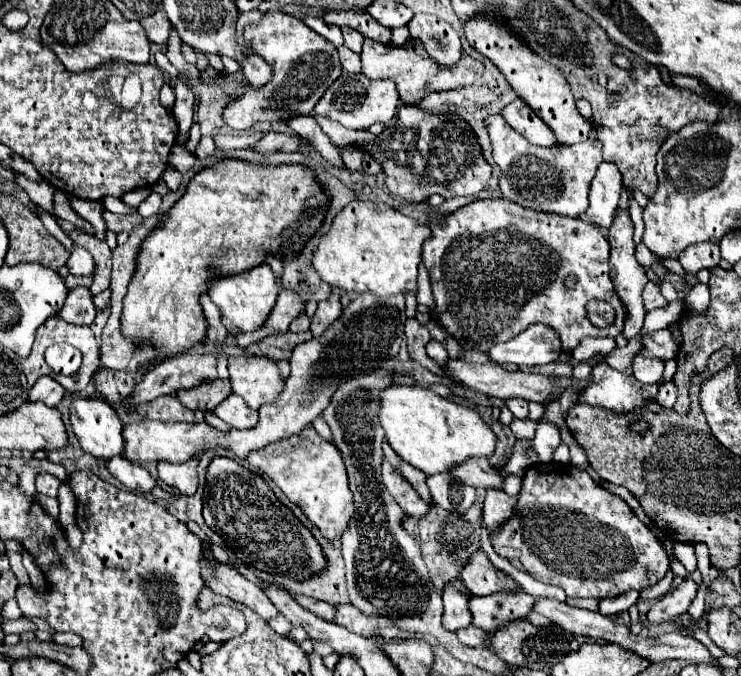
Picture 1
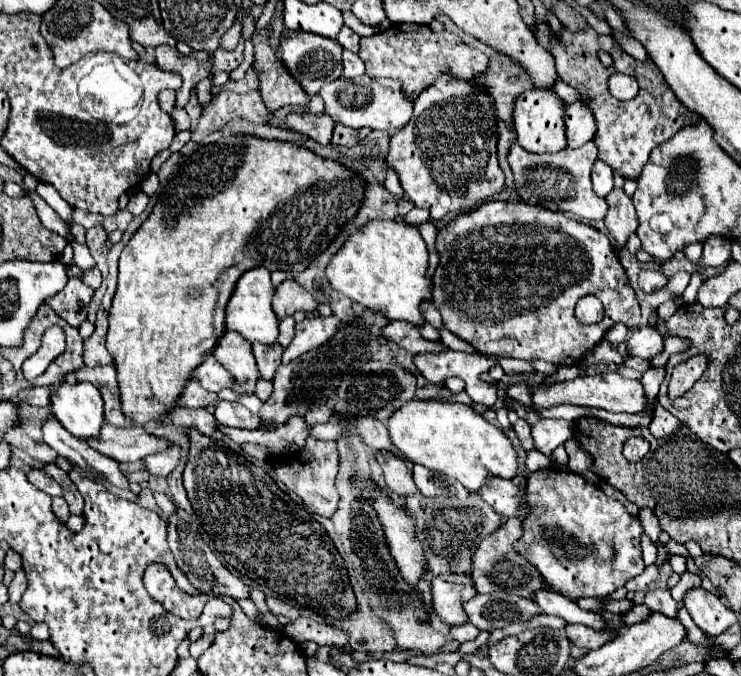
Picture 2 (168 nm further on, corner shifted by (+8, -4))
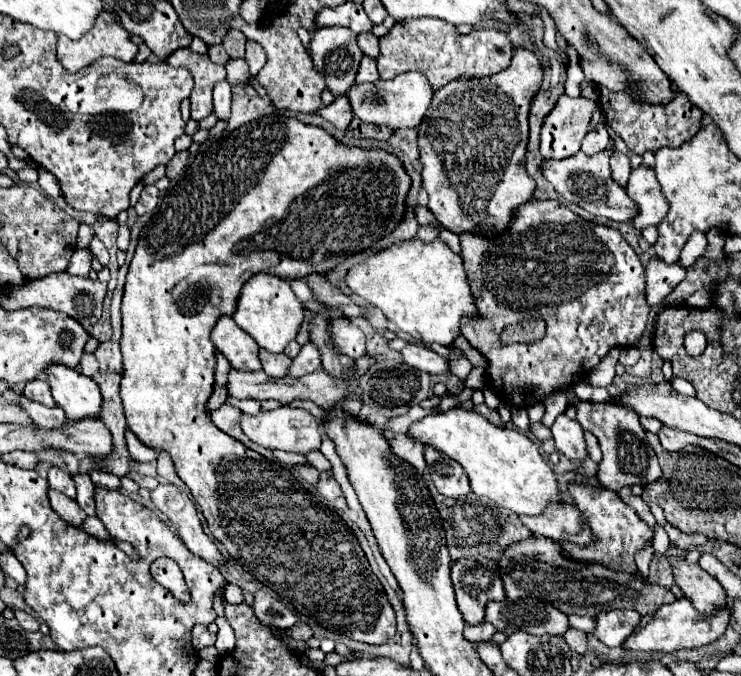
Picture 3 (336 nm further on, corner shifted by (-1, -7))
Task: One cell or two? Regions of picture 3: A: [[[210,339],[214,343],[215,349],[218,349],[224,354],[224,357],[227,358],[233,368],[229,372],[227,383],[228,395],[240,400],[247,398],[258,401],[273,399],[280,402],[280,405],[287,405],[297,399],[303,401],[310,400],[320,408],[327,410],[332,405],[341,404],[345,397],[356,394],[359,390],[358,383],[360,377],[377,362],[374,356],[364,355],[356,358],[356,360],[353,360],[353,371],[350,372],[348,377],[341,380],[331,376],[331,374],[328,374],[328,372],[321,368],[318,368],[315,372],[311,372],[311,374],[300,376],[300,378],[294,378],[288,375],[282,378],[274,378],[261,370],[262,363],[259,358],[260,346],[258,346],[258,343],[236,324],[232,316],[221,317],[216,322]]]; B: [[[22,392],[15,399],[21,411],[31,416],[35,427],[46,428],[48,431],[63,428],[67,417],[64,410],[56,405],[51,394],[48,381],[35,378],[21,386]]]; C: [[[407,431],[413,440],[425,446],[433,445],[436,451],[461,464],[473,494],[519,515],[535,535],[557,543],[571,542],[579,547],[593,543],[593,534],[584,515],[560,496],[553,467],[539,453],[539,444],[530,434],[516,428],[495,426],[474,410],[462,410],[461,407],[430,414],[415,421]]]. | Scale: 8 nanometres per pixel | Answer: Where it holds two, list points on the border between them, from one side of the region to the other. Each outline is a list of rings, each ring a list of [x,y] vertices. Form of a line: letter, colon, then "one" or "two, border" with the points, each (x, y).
A: two, border (233, 369), (247, 370), (260, 369)
B: two, border (22, 392), (29, 399), (49, 407), (56, 405)
C: two, border (564, 503), (551, 502), (542, 512), (536, 515), (523, 514), (519, 516)

